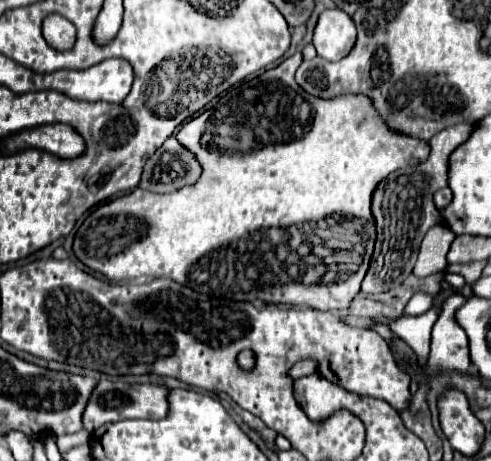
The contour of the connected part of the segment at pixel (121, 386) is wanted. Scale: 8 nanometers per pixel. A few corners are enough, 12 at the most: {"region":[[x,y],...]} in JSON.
{"region":[[98,381],[82,413],[94,431],[120,419],[162,419],[162,385]]}

